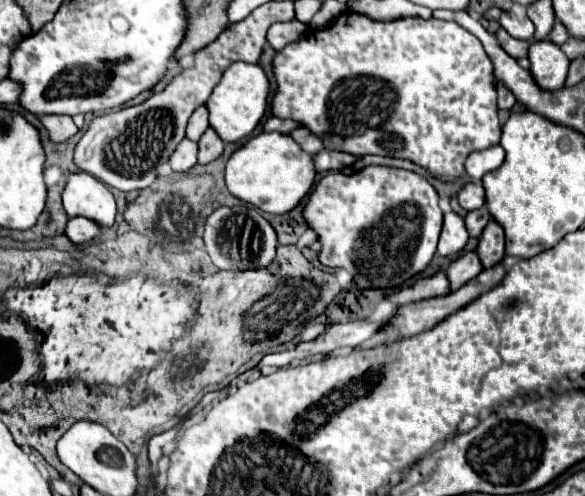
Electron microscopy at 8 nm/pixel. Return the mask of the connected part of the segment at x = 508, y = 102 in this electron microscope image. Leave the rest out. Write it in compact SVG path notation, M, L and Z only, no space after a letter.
M498 87L498 109L500 109L500 111L510 111L514 105L516 105L514 95L510 95L508 89Z

